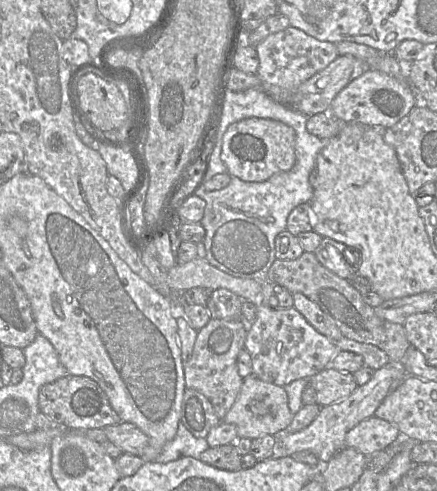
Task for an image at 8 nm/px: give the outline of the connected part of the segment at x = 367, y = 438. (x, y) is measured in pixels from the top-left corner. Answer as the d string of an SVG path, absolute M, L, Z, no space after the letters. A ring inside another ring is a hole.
M372 416L346 434L345 445L368 457L390 446L399 435L395 425Z

